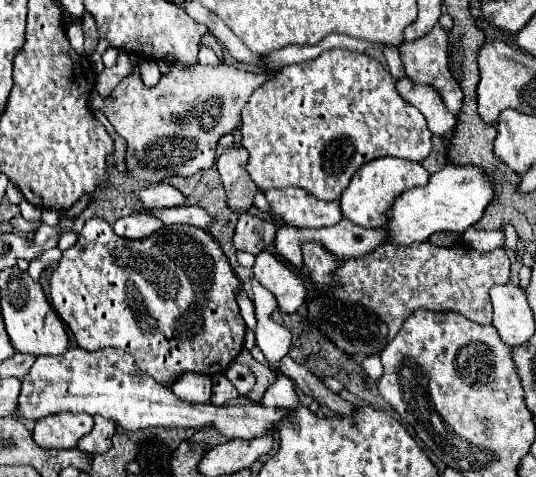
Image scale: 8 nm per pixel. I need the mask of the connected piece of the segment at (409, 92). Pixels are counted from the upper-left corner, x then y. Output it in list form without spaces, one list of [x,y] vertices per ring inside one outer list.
[[[405,77],[397,81],[397,91],[405,101],[409,101],[413,107],[417,107],[423,113],[423,117],[429,123],[431,133],[435,135],[451,133],[455,125],[455,117],[453,113],[447,111],[441,95],[433,87],[413,83],[411,79]]]

